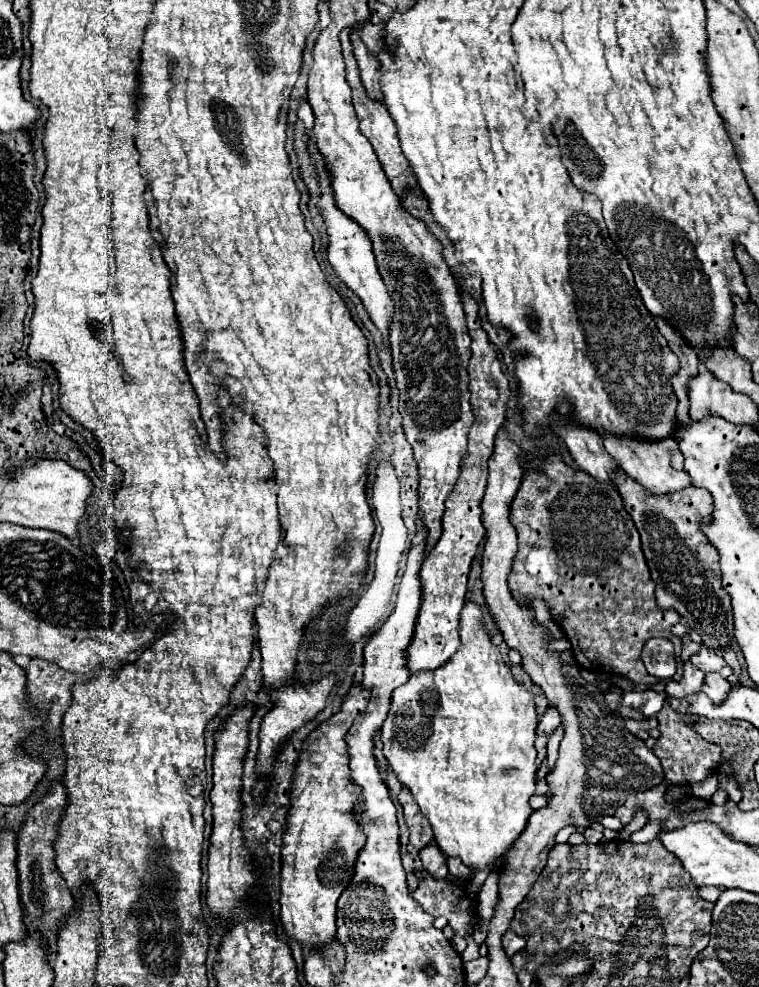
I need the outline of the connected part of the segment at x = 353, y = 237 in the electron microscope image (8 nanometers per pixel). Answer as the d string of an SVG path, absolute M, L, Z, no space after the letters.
M310 137L306 141L306 149L308 149L308 157L312 161L312 167L316 171L316 179L318 179L318 187L320 187L320 201L318 201L318 209L320 209L320 215L324 219L324 225L326 225L326 233L328 233L328 261L332 265L332 269L336 271L336 275L362 299L370 319L374 321L374 325L382 331L384 335L384 341L388 341L388 323L392 319L392 311L394 311L394 301L392 297L388 295L386 291L386 285L384 281L380 279L380 273L378 273L378 267L376 267L376 261L374 261L374 253L372 253L372 241L368 239L366 231L352 219L348 219L348 215L344 215L338 207L336 207L336 201L334 201L334 191L332 191L332 181L330 181L330 171L326 167L326 161L324 157L320 157L318 153L318 147L314 143L314 139Z

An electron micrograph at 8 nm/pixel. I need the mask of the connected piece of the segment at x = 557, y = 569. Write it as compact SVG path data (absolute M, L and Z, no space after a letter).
M550 455L548 457L548 463L544 465L544 469L540 469L538 473L528 473L524 479L522 479L522 485L512 501L512 509L510 509L510 515L512 515L512 525L516 527L518 531L518 553L516 553L516 559L512 563L512 573L508 577L508 583L510 583L510 591L512 595L520 601L522 595L526 597L526 601L532 601L532 595L540 595L546 603L548 603L548 609L550 609L550 615L554 617L554 621L562 627L562 631L566 633L566 637L570 639L572 643L572 651L574 651L574 657L576 657L576 663L592 673L596 671L604 671L604 673L616 673L616 675L624 675L628 679L632 679L634 683L644 683L644 685L650 685L652 683L652 677L648 675L642 659L640 659L640 651L642 651L642 645L652 639L652 637L668 637L672 643L674 643L674 655L677 663L677 671L671 678L673 681L679 681L683 674L683 661L679 654L681 654L682 641L678 637L672 635L672 625L680 621L680 615L676 611L666 611L666 609L660 609L656 605L656 599L654 599L654 583L650 579L650 571L648 571L648 565L646 565L646 559L642 555L642 543L640 543L640 535L630 519L630 515L626 513L624 509L624 503L622 503L622 497L618 493L616 487L612 485L602 485L598 483L592 475L580 471L580 469L572 469L568 467L560 455Z

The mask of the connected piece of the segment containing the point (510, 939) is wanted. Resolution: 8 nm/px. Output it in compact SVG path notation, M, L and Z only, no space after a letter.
M510 929L502 935L502 947L504 947L504 951L506 951L508 957L512 957L514 953L518 953L524 945L526 945L524 937L518 937L518 935L516 935L514 931L510 931Z

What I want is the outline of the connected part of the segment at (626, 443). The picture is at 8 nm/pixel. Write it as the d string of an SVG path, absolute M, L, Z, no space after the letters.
M604 435L604 447L616 459L618 467L652 495L670 495L684 487L692 487L692 481L688 479L688 475L684 471L672 469L670 465L670 451L678 449L678 443L672 437L662 439L660 443L646 443L638 439L614 439L612 435Z

